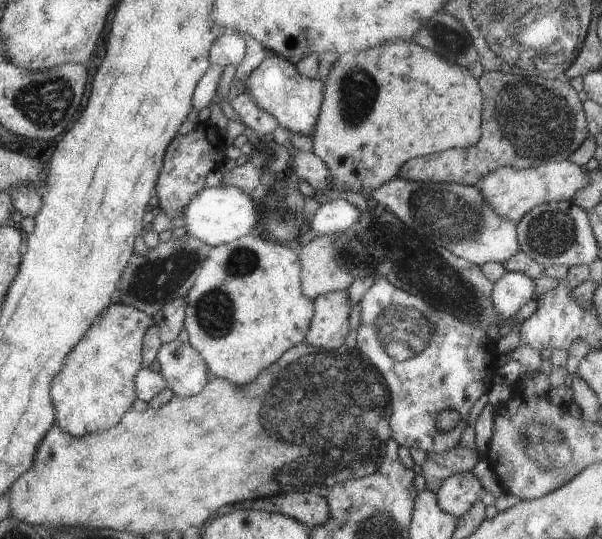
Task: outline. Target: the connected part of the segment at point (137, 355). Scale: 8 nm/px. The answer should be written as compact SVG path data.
M111 302L104 310L105 314L94 321L85 332L85 338L81 337L81 342L73 348L73 354L69 353L65 366L55 376L57 382L51 386L53 406L57 406L55 425L73 436L111 429L128 412L136 398L135 376L143 363L144 334L148 326L153 325L152 317L121 303Z

